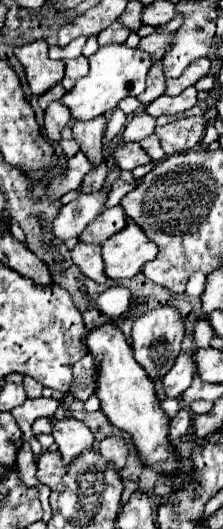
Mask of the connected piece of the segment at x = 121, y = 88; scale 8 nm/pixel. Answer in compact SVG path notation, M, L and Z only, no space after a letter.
M124 44L102 46L88 60L90 72L84 78L80 78L80 82L76 82L76 86L60 98L60 102L70 110L72 120L92 120L114 110L122 98L138 96L144 92L146 74L152 62L150 56L140 48L126 48Z

